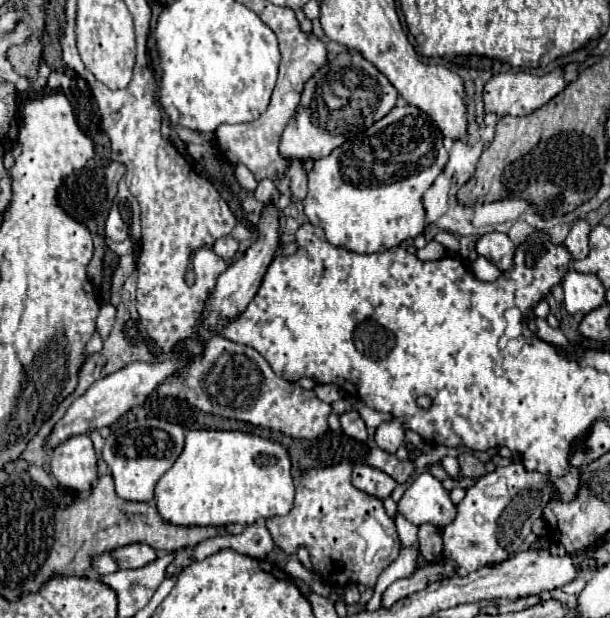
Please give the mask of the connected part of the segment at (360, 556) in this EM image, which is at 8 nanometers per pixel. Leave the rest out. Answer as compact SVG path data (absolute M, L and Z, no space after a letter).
M341 462L329 468L309 470L295 478L295 504L289 514L275 516L267 520L267 528L277 546L285 552L295 552L297 546L305 546L311 554L313 566L325 566L325 570L317 570L331 584L347 584L359 582L369 588L375 586L377 576L399 556L399 540L395 540L393 548L381 548L373 558L365 558L367 542L359 534L359 526L365 518L373 518L377 524L385 522L385 532L395 534L395 522L383 508L383 502L351 484L353 466Z

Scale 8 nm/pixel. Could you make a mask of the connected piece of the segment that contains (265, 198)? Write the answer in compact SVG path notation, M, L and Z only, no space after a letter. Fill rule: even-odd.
M261 180L259 186L257 186L257 190L255 190L255 198L259 202L263 202L263 204L275 204L279 200L279 196L281 194L279 194L277 186L271 180Z

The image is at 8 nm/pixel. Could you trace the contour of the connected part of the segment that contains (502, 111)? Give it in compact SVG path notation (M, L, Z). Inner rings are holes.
M557 68L555 72L549 72L545 76L531 76L527 72L505 72L505 74L497 74L483 88L485 112L493 112L497 116L505 116L505 114L527 116L533 110L537 110L543 104L547 104L553 96L557 96L565 88L563 76L565 76L563 74L563 68Z

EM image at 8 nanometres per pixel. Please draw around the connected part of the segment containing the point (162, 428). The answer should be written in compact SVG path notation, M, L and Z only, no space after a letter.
M145 418L129 422L115 430L103 448L103 460L109 464L111 476L115 478L115 490L123 500L151 502L155 498L157 480L175 464L183 452L183 426L171 424L159 418Z

